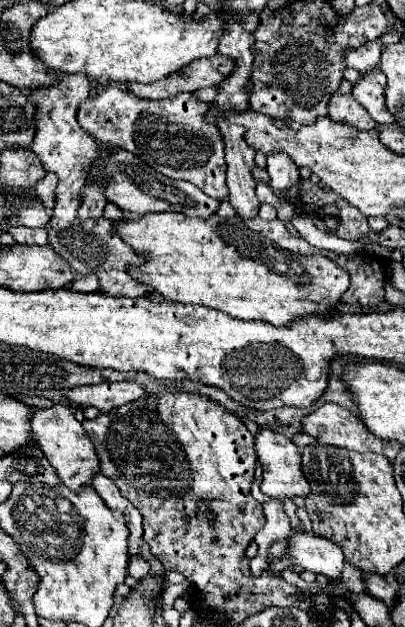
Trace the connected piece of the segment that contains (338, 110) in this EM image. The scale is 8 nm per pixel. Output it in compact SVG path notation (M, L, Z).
M342 80L340 90L330 98L328 112L334 122L348 122L350 126L356 126L360 130L372 130L376 128L376 122L368 118L368 112L352 98L352 82Z

